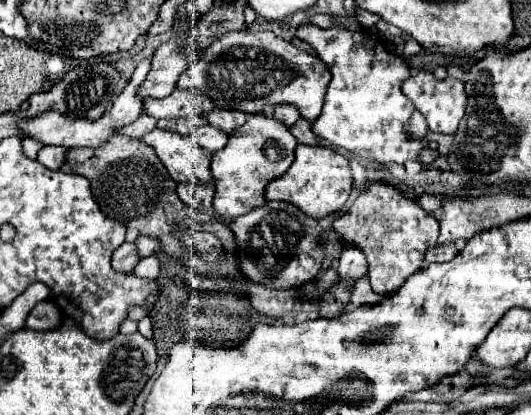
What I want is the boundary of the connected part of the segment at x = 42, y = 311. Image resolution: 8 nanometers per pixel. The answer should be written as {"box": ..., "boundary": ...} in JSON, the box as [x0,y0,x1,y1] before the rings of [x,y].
{"box":[27,299,63,331],"boundary":[[[47,299],[47,301],[37,303],[31,309],[31,313],[27,317],[27,327],[39,329],[39,331],[49,331],[49,329],[61,327],[61,321],[63,321],[63,315],[61,315],[59,307],[51,299]]]}

